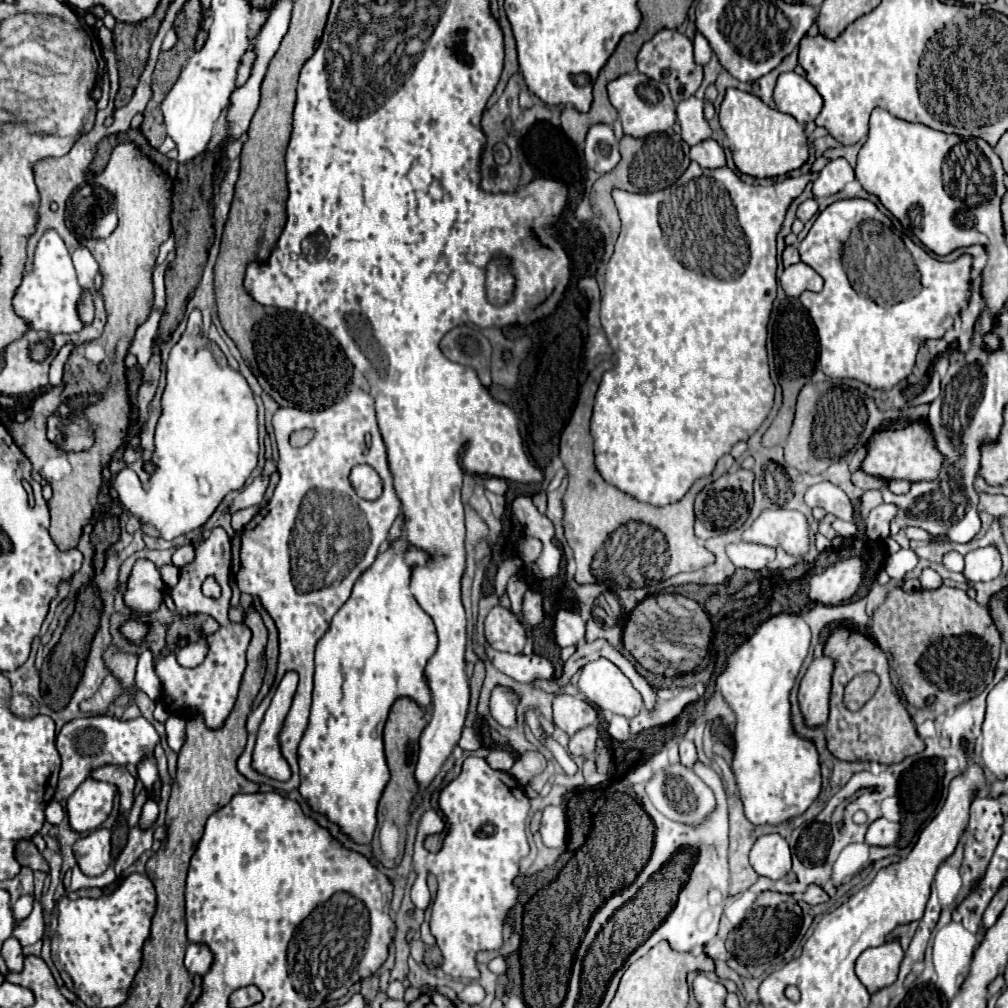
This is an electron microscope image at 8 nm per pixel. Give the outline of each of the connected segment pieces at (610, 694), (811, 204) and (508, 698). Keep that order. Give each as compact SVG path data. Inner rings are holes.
M606 658L582 666L578 690L590 704L626 718L634 718L644 708L640 692L630 684L622 670Z
M812 198L812 200L806 200L806 202L802 202L802 204L798 206L798 218L800 218L802 222L808 222L808 220L816 214L816 210L818 210L816 200L814 200L814 198Z
M502 686L492 692L492 698L490 698L492 716L506 728L512 728L516 724L516 702L518 698Z

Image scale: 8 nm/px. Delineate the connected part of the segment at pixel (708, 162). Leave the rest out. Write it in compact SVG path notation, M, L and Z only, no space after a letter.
M712 138L692 146L690 148L690 160L698 162L702 168L722 168L722 166L726 166L724 150Z

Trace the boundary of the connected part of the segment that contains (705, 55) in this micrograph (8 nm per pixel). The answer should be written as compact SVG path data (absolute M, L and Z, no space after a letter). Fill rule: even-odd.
M696 30L696 38L694 38L694 56L696 56L696 62L700 66L708 64L710 62L710 56L712 56L712 48L708 44L708 40Z

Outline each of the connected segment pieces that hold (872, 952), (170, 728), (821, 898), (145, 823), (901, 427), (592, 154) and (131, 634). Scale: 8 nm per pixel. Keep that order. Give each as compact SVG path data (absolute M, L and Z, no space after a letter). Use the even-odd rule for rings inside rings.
M898 938L876 948L866 948L856 960L856 976L868 988L868 992L890 986L898 976L902 956L904 950Z
M170 714L170 718L166 720L166 736L168 736L170 748L178 752L186 740L186 720L182 716Z
M808 886L808 890L804 892L804 902L814 906L814 904L822 904L822 902L828 902L828 894L820 888L820 886Z
M148 800L148 802L144 804L142 814L140 814L138 828L140 828L140 830L148 830L148 828L152 828L154 822L156 822L156 818L158 818L158 812L160 812L160 810L158 810L158 804L152 802L152 800Z
M898 420L888 422L874 430L870 440L866 442L866 456L862 460L862 470L870 476L884 478L884 480L908 480L908 482L922 482L922 480L936 480L942 468L944 456L938 452L932 430L926 420Z
M608 124L590 126L586 136L584 156L586 156L586 164L594 168L598 174L606 174L618 164L620 160L618 140L614 138L614 132Z
M128 622L128 624L124 624L122 626L122 632L124 632L124 636L126 638L130 638L132 642L138 642L138 644L146 644L146 628L144 628L144 624L142 622Z

